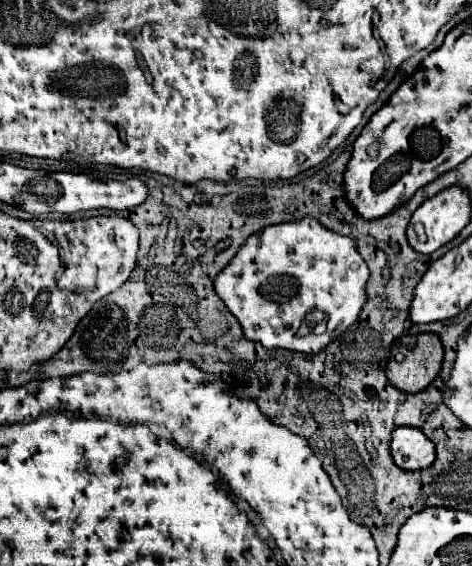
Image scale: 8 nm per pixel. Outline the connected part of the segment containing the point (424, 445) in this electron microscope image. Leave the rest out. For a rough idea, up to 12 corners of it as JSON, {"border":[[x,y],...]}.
{"border":[[398,427],[390,451],[402,469],[426,469],[434,443],[416,427]]}

